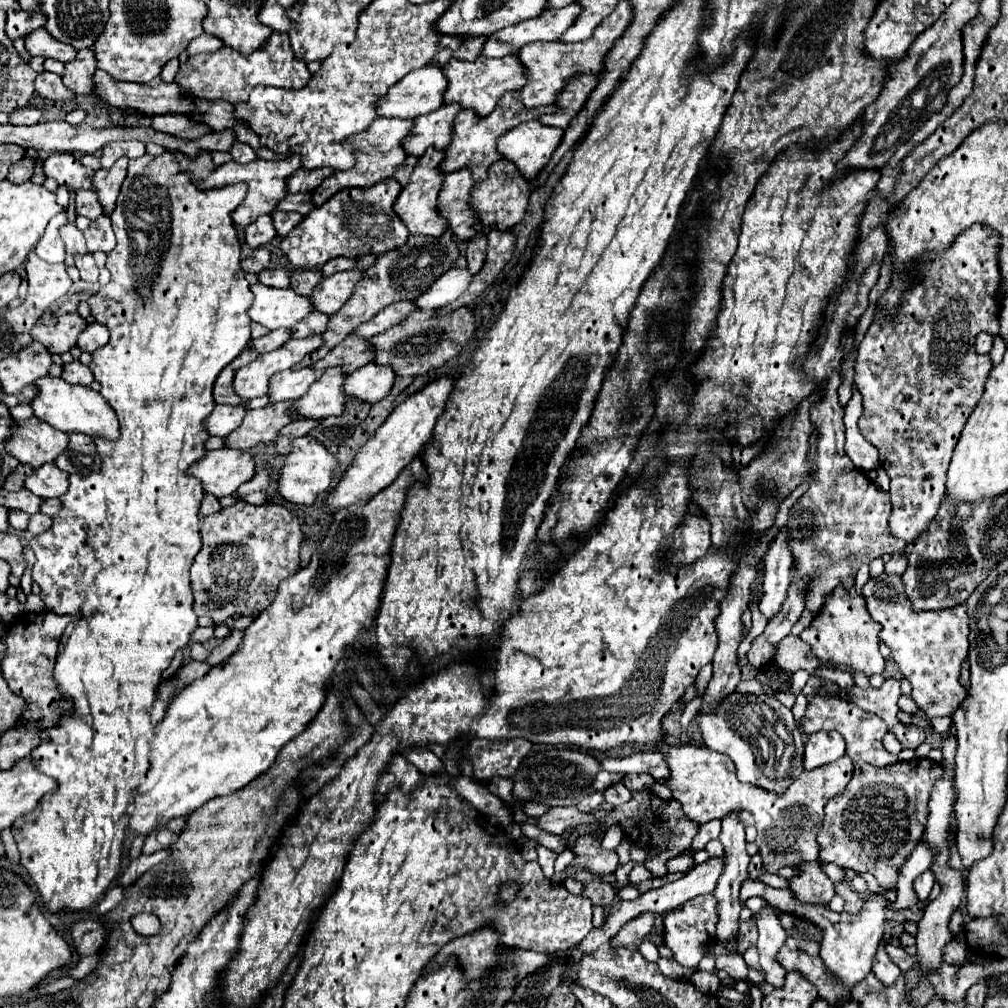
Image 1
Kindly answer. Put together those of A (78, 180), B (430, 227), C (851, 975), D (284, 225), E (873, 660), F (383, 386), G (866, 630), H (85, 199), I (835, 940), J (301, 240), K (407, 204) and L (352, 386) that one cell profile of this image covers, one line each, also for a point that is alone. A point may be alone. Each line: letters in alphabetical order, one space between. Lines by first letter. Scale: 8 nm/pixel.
A
B K
C I
D
E G
F L
H
J

